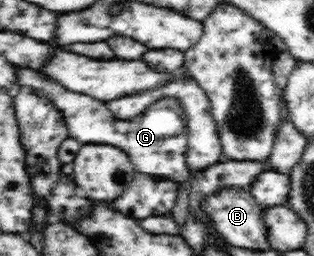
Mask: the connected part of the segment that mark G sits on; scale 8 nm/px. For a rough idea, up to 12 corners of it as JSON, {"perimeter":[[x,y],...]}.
{"perimeter":[[16,68],[62,112],[70,138],[128,153],[138,173],[189,181],[187,117],[164,97],[131,120]]}

